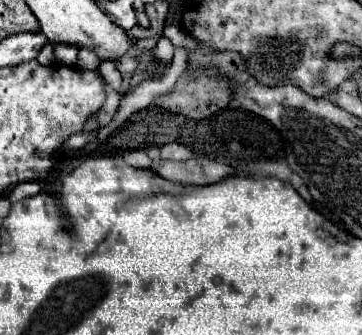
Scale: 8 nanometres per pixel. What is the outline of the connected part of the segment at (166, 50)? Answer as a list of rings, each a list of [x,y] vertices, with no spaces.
[[[161,37],[157,41],[157,47],[155,47],[155,59],[159,63],[169,63],[173,59],[173,43],[167,39],[167,37]]]

